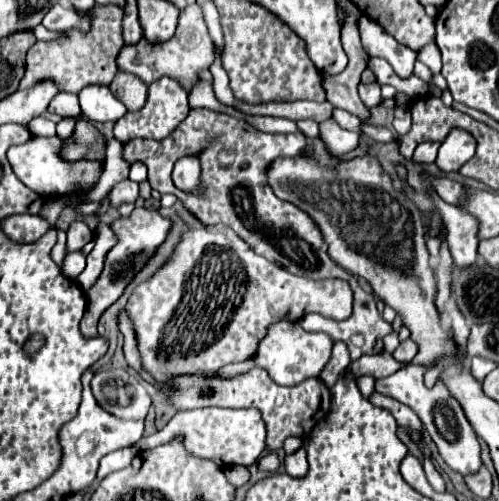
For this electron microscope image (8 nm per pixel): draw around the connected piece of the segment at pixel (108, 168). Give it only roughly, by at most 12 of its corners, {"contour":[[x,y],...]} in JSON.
{"contour":[[108,140],[106,162],[88,202],[102,200],[130,166],[120,158],[122,144]]}

